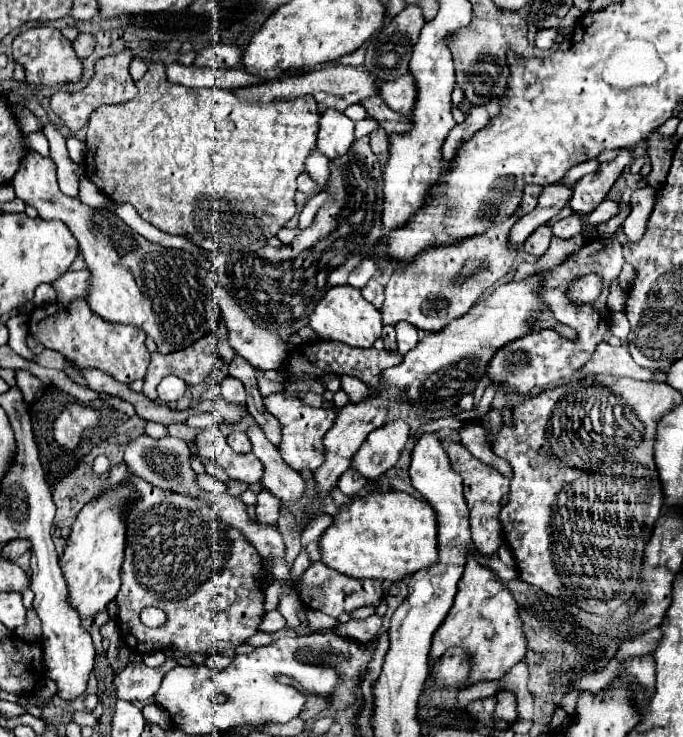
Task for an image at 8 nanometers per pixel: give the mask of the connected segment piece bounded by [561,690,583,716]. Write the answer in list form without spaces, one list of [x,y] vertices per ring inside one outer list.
[[[571,690],[571,692],[567,694],[567,698],[563,698],[561,708],[563,708],[569,716],[575,716],[575,712],[577,712],[577,700],[581,698],[581,692],[583,692],[583,690]]]

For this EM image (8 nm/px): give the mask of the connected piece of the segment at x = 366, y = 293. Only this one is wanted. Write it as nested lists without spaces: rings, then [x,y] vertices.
[[[375,278],[369,280],[369,284],[361,290],[361,294],[363,294],[363,298],[369,300],[375,308],[381,308],[381,304],[383,304],[383,284],[379,284]]]

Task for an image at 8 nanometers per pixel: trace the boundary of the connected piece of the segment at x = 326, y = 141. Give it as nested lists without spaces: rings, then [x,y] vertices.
[[[327,108],[319,120],[319,140],[317,150],[327,156],[331,162],[343,154],[353,144],[353,120],[349,120],[343,112]]]

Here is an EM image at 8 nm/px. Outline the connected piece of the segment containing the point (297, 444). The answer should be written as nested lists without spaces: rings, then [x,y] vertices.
[[[273,392],[265,398],[265,410],[269,414],[273,414],[279,424],[281,424],[281,444],[279,444],[279,452],[283,456],[283,460],[293,466],[295,470],[311,470],[315,472],[323,462],[325,462],[325,446],[323,446],[323,438],[327,434],[327,430],[335,424],[337,420],[337,412],[335,410],[325,410],[325,408],[313,408],[309,404],[305,404],[297,392]]]

